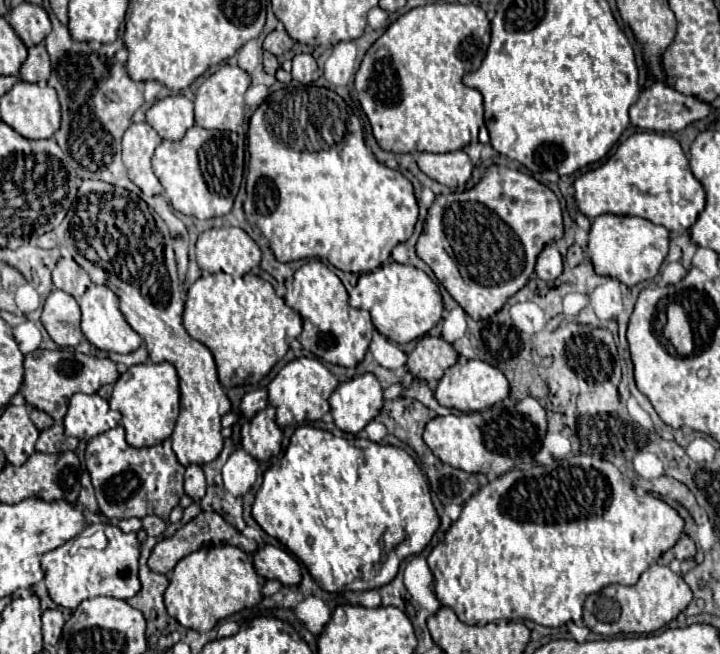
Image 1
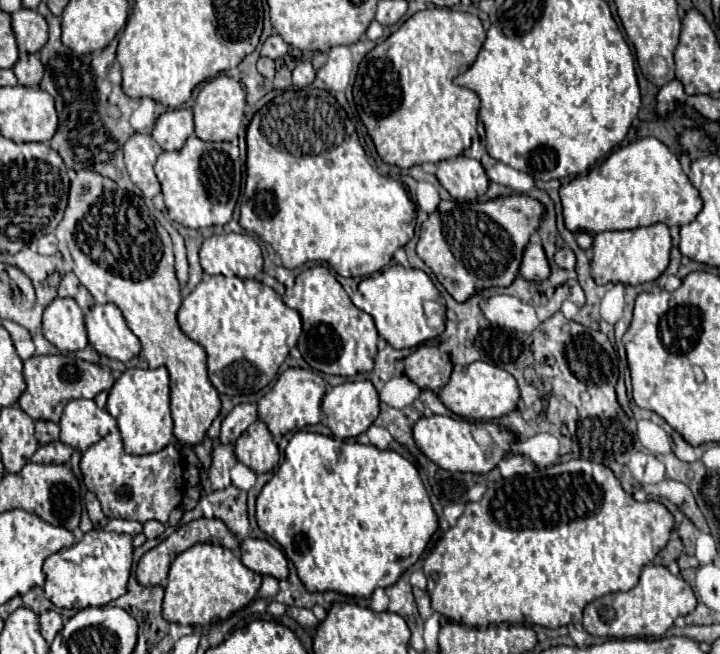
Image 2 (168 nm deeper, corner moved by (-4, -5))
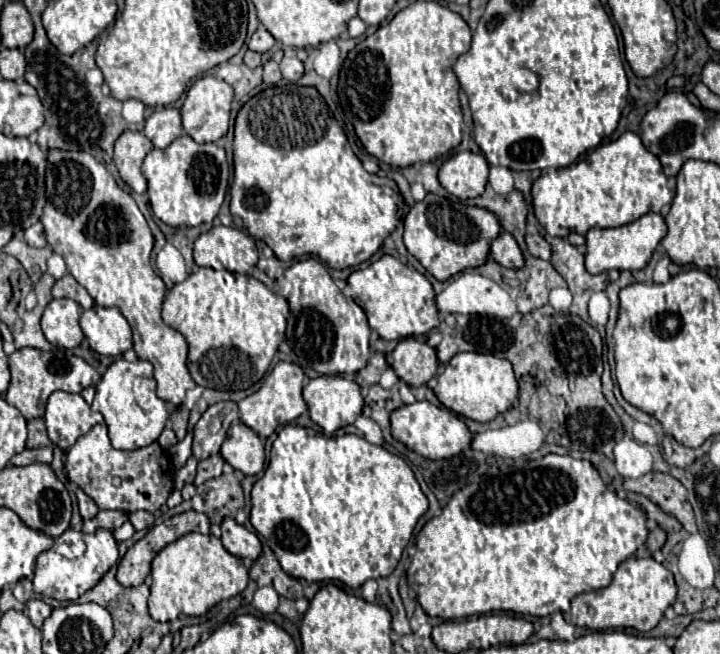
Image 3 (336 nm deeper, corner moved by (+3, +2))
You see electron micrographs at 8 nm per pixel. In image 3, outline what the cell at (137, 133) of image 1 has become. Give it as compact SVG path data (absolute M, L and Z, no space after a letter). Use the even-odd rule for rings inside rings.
M124 131L114 147L114 163L122 181L134 191L146 191L146 179L142 177L142 161L152 151L152 143L140 131Z

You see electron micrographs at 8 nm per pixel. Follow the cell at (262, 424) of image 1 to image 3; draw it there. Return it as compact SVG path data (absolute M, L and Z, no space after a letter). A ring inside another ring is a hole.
M234 421L228 429L228 437L222 443L220 455L228 465L244 475L256 475L264 467L264 447L258 435L240 421Z

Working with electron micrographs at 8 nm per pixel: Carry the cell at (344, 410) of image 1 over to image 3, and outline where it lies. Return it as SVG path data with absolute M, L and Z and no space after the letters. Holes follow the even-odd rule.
M322 375L322 377L310 379L304 385L302 395L304 395L304 401L308 405L310 419L324 429L326 437L330 437L340 427L352 425L354 419L362 413L362 405L364 405L364 397L360 393L360 387L352 379L334 377L334 375Z

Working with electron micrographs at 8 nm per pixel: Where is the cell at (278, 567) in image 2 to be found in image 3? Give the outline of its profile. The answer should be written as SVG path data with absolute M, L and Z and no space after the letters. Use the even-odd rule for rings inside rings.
M224 517L220 523L222 529L222 545L236 557L248 557L258 559L262 553L262 543L256 537L256 533L248 531L244 525L238 525L232 517Z

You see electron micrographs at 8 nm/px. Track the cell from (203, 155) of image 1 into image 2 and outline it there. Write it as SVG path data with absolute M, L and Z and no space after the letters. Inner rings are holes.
M191 136L177 152L161 152L155 174L163 188L169 218L187 228L225 226L235 210L241 192L241 160L233 142L205 142Z

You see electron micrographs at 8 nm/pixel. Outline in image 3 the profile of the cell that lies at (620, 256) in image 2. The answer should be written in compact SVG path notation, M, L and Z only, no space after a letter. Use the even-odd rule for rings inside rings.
M646 213L640 219L614 229L590 229L586 233L586 247L588 247L586 269L594 275L610 269L618 269L618 271L644 269L664 235L666 235L666 223L664 217L658 213Z

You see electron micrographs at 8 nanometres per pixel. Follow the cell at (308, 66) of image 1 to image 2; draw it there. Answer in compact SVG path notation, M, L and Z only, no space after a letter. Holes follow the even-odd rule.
M299 62L293 70L293 84L299 88L311 86L315 80L315 68L311 62Z

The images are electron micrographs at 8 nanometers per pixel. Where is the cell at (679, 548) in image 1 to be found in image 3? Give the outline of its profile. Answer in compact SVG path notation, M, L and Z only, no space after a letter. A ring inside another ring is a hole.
M652 525L652 527L650 527L650 531L648 531L646 547L654 553L654 551L658 551L658 549L664 545L664 541L666 541L666 533L664 533L658 525Z

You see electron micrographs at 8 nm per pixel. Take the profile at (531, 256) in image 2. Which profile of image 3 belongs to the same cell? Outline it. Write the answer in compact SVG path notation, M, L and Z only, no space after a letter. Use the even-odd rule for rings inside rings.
M500 231L498 237L492 241L490 257L494 261L498 261L500 265L510 267L510 269L520 269L524 265L522 251L520 251L518 243L514 241L514 237L508 231Z

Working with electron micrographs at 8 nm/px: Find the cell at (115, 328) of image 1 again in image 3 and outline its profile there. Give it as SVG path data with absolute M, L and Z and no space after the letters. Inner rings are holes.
M94 305L80 317L80 327L94 351L100 355L120 357L132 349L132 329L116 307Z

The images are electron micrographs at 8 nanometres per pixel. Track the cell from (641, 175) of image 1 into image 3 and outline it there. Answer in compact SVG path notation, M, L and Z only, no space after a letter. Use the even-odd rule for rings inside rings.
M622 133L616 141L604 143L594 149L584 161L568 165L556 171L542 171L542 175L532 183L532 205L538 223L546 229L552 237L564 237L572 231L586 233L592 227L620 227L632 223L646 215L648 211L660 213L664 205L672 203L674 193L668 189L668 177L662 171L660 161L644 149L640 137L636 133Z

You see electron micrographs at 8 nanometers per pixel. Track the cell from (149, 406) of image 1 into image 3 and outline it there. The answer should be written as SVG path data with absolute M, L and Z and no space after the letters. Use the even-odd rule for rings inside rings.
M122 357L116 359L96 385L94 402L98 405L98 411L104 415L114 449L140 449L154 443L170 417L166 401L156 395L152 365L140 359L134 363Z

